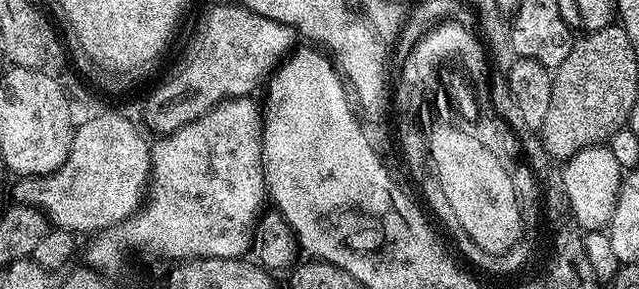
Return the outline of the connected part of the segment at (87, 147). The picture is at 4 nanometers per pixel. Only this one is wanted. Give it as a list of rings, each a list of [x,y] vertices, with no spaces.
[[[102,111],[75,129],[71,151],[55,172],[40,182],[41,190],[35,198],[36,204],[47,214],[56,228],[66,229],[74,235],[89,233],[96,235],[103,229],[111,229],[125,221],[130,214],[137,211],[143,201],[143,192],[149,180],[150,142],[139,131],[138,123],[125,117],[124,112],[108,113]]]

